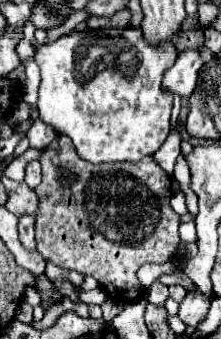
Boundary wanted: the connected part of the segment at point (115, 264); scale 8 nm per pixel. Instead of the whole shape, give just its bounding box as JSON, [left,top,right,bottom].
[34,135,180,303]

